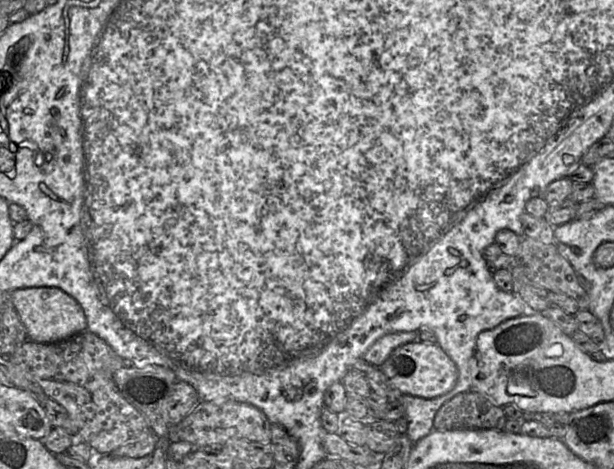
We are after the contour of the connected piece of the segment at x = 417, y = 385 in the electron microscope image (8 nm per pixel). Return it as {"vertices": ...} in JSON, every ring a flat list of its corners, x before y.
{"vertices":[[420,340,398,347,379,368,398,394,424,399,438,398,450,392,458,380,458,369,455,363,440,345]]}

